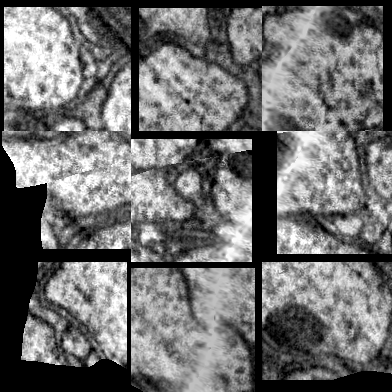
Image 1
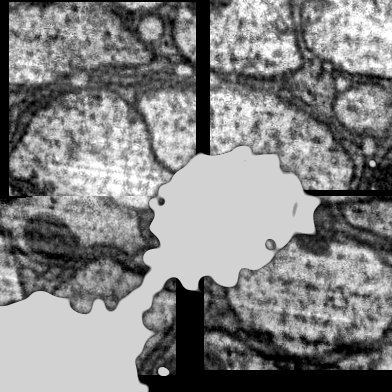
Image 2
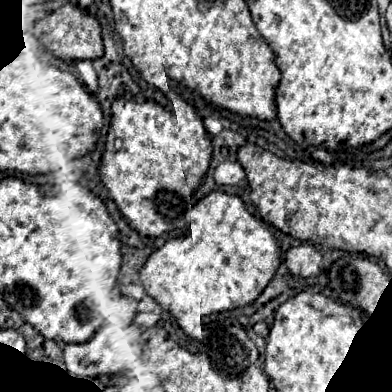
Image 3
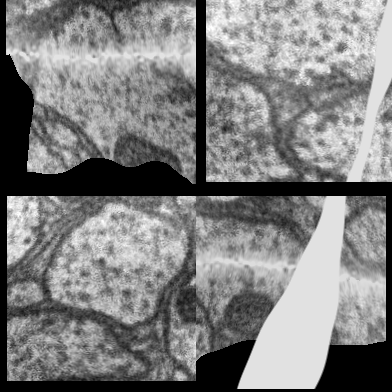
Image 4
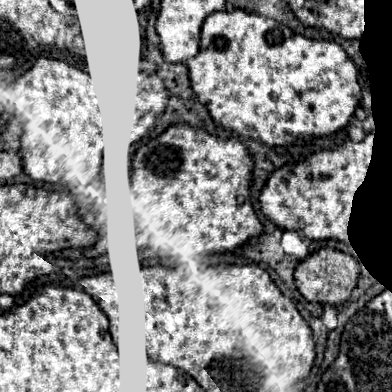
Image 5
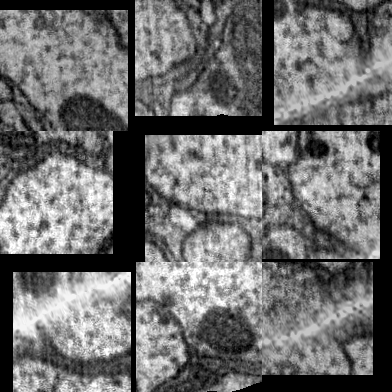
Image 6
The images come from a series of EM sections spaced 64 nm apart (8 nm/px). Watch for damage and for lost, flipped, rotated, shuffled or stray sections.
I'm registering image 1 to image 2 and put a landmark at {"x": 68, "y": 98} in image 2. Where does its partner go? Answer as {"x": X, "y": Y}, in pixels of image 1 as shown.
{"x": 113, "y": 226}

